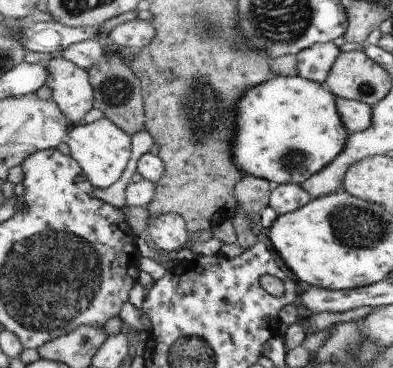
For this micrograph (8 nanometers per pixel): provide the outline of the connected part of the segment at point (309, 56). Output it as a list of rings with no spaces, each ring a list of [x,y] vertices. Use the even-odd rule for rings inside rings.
[[[331,43],[315,44],[297,56],[297,70],[300,77],[314,82],[327,82],[328,75],[340,56],[339,47]]]

